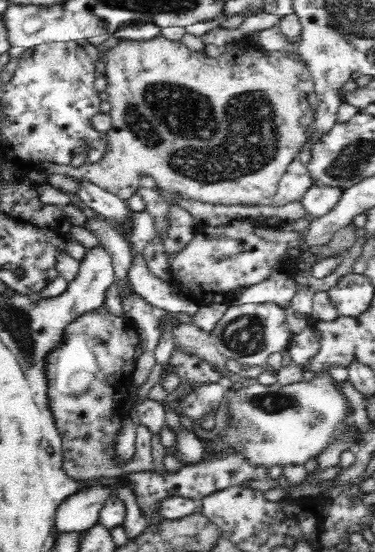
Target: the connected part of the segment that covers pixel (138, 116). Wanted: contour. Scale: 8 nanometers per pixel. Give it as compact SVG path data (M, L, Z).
M160 35L149 41L121 40L110 49L106 57L108 61L104 72L107 81L105 91L108 95L107 101L111 105L108 114L112 117L112 126L106 132L108 148L105 157L100 162L85 163L81 167L70 168L67 172L77 180L87 180L123 200L128 201L130 196L136 195L141 175L149 175L155 180L156 188L186 200L201 201L210 205L270 205L271 198L277 191L278 181L291 161L297 158L303 143L309 141L315 131L313 119L320 99L314 88L311 71L305 64L286 55L286 52L264 50L262 47L255 47L253 43L248 45L239 41L225 44L224 53L213 58L205 52L189 50L181 40L171 41Z

